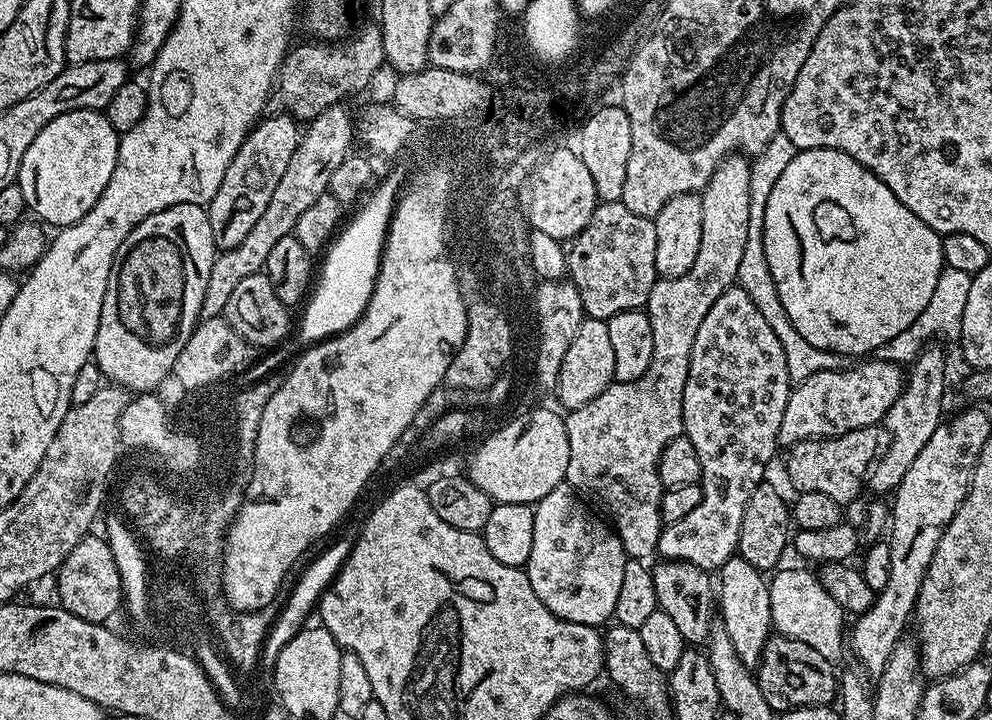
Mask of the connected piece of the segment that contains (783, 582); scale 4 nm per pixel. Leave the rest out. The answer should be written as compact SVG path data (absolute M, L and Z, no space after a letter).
M783 568L775 573L776 577L771 577L768 585L773 629L779 635L789 636L798 642L806 642L806 646L818 650L822 658L833 662L839 661L838 658L843 654L844 648L846 652L844 609L838 606L838 602L824 587L824 581L817 573L815 576L804 568Z

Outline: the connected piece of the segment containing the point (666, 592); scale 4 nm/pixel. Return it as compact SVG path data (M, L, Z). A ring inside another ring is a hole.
M663 558L657 559L657 564L651 565L652 577L654 578L654 594L656 595L656 603L659 611L670 614L670 618L678 625L678 631L682 633L682 638L689 645L700 646L707 641L708 637L712 635L714 627L712 620L712 612L714 616L714 609L718 604L718 592L714 587L714 580L710 577L709 569L699 568L690 562L682 562L681 560L665 560Z

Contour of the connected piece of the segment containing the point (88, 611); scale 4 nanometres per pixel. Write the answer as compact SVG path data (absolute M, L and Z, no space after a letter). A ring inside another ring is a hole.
M89 534L66 554L58 571L55 573L56 588L60 591L59 607L66 609L70 614L82 618L91 624L109 623L108 619L121 610L122 601L125 599L123 578L120 576L118 564L108 541L103 535Z

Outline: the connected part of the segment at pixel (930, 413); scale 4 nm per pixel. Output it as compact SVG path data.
M936 347L925 348L907 369L904 388L898 394L894 406L890 406L890 410L883 418L883 431L887 435L888 432L892 435L892 441L889 444L887 441L886 447L879 453L876 463L873 464L872 471L868 473L866 484L869 489L888 492L887 494L895 493L902 478L906 478L906 470L910 470L922 446L930 442L930 434L934 434L934 430L938 430L942 422L942 417L945 415L943 412L944 391L946 391L943 374L945 349Z

